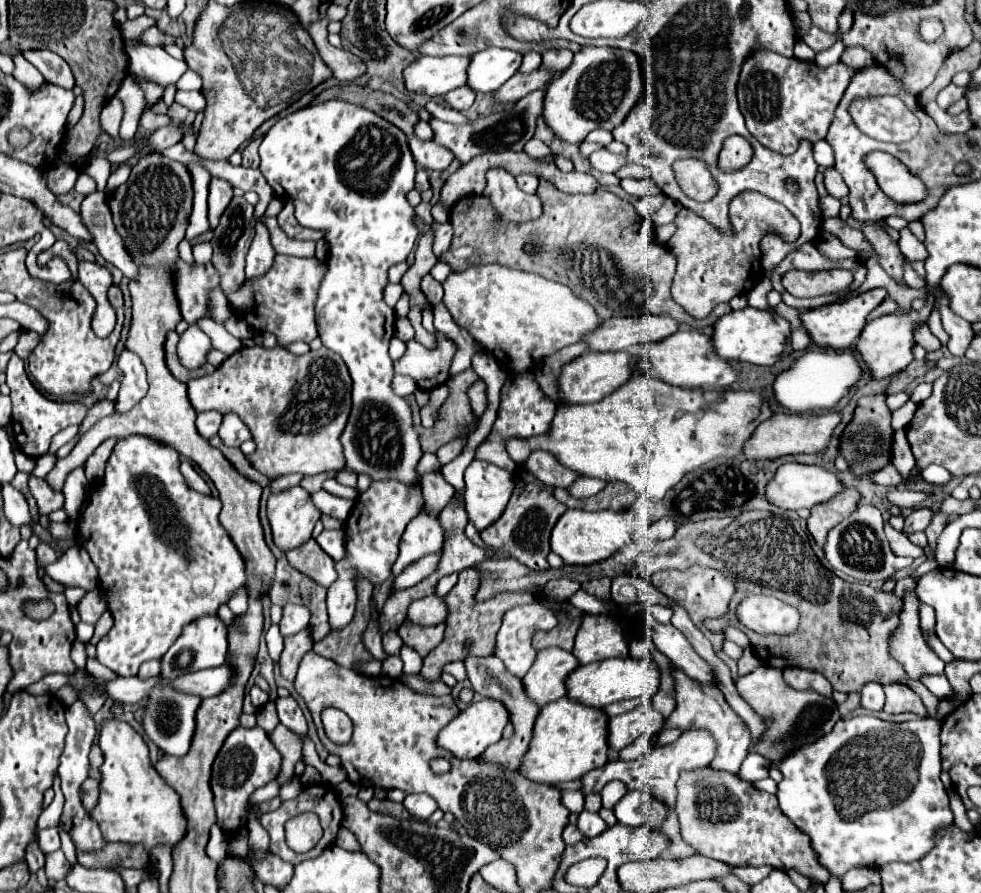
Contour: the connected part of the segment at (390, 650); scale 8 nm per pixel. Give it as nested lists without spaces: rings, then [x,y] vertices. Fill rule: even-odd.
[[[388,631],[388,635],[382,637],[382,643],[384,643],[384,651],[388,655],[400,655],[400,649],[404,645],[404,641],[400,639],[400,635],[396,631]]]

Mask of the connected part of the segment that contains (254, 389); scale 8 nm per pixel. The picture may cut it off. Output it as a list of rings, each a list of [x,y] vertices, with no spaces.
[[[242,347],[230,359],[226,359],[212,375],[190,381],[190,405],[196,413],[218,411],[218,413],[236,413],[250,429],[256,443],[256,451],[248,455],[256,471],[278,479],[288,473],[316,475],[326,471],[344,469],[340,433],[344,431],[348,413],[350,413],[350,391],[352,379],[342,357],[326,347],[310,351],[306,355],[292,355],[284,347]]]

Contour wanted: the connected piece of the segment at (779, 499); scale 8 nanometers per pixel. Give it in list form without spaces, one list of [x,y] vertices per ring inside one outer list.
[[[784,463],[780,465],[780,469],[776,471],[774,479],[768,483],[766,495],[768,499],[782,509],[792,509],[798,511],[802,507],[814,507],[818,503],[824,503],[828,499],[832,499],[834,495],[838,495],[844,489],[840,477],[824,467],[818,465],[800,465],[800,463]]]

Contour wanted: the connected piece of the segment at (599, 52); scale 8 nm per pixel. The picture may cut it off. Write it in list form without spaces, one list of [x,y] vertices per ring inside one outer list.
[[[582,47],[570,67],[548,83],[542,117],[550,129],[568,143],[580,143],[592,129],[612,131],[642,97],[642,73],[636,53],[610,47]]]

